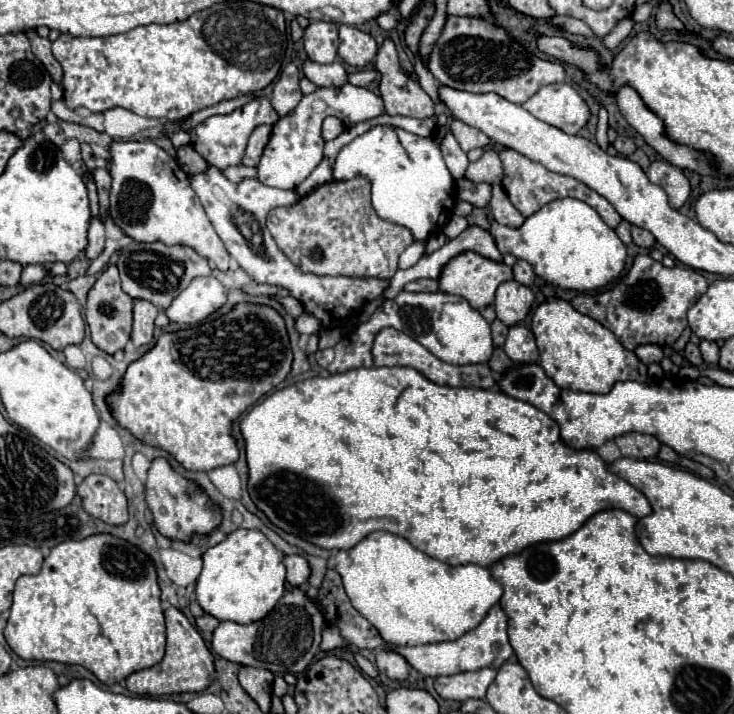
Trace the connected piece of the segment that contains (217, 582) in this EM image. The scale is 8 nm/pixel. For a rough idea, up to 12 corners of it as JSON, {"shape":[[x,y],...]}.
{"shape":[[238,528],[202,554],[196,600],[262,620],[284,594],[282,552]]}

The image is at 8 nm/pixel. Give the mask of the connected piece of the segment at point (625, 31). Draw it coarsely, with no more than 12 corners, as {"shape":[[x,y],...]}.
{"shape":[[624,18],[608,36],[604,44],[616,46],[630,34],[632,18]]}

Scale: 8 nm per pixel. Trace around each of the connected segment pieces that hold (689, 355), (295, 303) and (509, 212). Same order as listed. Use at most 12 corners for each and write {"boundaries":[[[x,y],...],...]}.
{"boundaries":[[[692,342],[686,344],[684,356],[690,364],[704,364],[700,348]],[[278,298],[282,306],[298,318],[304,312],[304,306],[300,300],[292,298]],[[502,184],[492,186],[490,208],[498,224],[518,228],[524,216],[512,206]]]}

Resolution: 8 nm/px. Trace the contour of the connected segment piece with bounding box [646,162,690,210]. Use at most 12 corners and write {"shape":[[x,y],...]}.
{"shape":[[652,162],[646,174],[678,210],[690,196],[688,178],[670,162]]}

